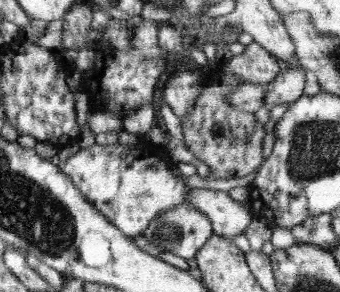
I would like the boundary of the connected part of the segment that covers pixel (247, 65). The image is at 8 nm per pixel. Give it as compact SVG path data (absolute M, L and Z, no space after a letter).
M255 42L247 45L242 54L221 63L220 69L235 74L240 83L261 85L269 83L281 71L278 59Z

